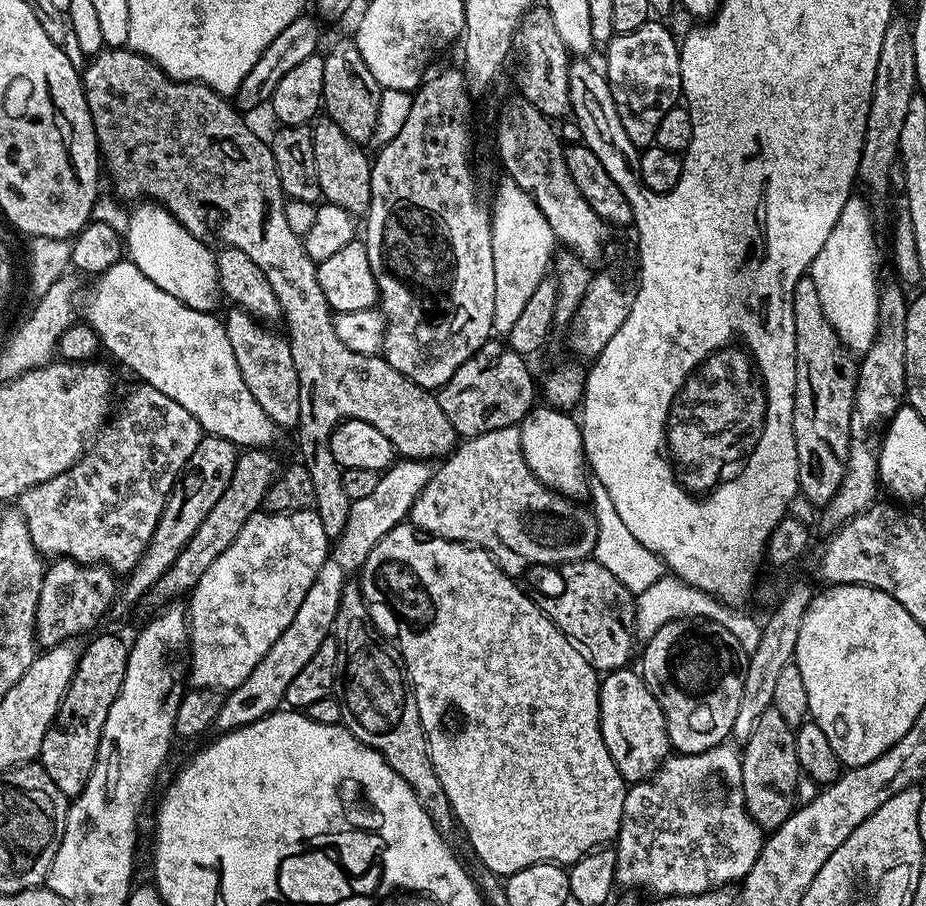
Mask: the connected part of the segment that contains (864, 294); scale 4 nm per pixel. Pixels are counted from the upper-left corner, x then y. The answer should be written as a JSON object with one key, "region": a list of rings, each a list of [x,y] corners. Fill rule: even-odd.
{"region":[[[854,194],[849,198],[810,269],[814,286],[818,286],[818,298],[822,301],[822,314],[826,314],[840,341],[853,354],[868,352],[878,330],[878,302],[882,287],[880,244],[876,241],[876,228],[872,225],[868,208],[869,201],[863,195]]]}

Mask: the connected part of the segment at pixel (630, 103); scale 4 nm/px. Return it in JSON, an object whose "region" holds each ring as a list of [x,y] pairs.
{"region":[[[649,18],[638,30],[621,32],[613,35],[603,53],[604,64],[602,71],[608,77],[610,94],[614,98],[614,106],[618,110],[620,119],[618,128],[630,138],[630,142],[637,150],[643,150],[656,139],[658,122],[662,122],[666,110],[677,107],[681,103],[682,93],[680,91],[680,46],[677,37],[672,37],[672,32],[664,24],[659,24],[659,19]]]}

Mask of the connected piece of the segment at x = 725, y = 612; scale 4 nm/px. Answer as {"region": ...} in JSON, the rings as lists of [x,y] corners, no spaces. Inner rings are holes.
{"region":[[[665,574],[652,586],[642,590],[636,596],[636,640],[643,642],[654,638],[654,634],[666,622],[671,620],[713,620],[738,638],[741,653],[750,654],[758,650],[758,638],[762,627],[761,621],[755,620],[748,610],[733,610],[729,605],[721,604],[714,596],[707,596],[702,590],[684,584],[678,577]]]}

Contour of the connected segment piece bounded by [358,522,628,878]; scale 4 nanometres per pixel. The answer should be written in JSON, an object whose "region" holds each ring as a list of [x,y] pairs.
{"region":[[[408,522],[400,524],[384,535],[382,542],[378,542],[374,550],[370,550],[370,554],[360,565],[358,575],[358,587],[369,605],[376,607],[377,604],[382,611],[392,611],[396,615],[395,643],[408,673],[412,693],[418,702],[418,714],[428,739],[428,753],[438,774],[438,782],[442,782],[442,790],[446,790],[446,798],[450,798],[455,823],[468,835],[468,842],[478,858],[476,860],[498,877],[507,878],[518,870],[535,864],[571,866],[581,860],[587,852],[611,845],[620,832],[622,806],[628,788],[618,766],[614,766],[614,758],[610,758],[610,750],[606,750],[606,742],[602,742],[601,677],[591,660],[541,610],[539,603],[527,591],[524,593],[516,585],[519,583],[507,572],[503,572],[500,565],[481,548],[473,548],[470,544],[459,544],[453,540],[443,540],[437,536],[421,538],[417,529]]]}

